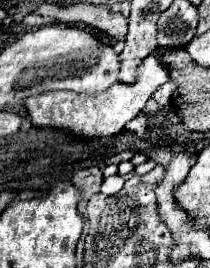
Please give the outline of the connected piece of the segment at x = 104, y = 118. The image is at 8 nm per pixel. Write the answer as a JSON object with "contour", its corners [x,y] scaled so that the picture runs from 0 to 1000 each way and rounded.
{"contour":[[[710,201],[690,224],[671,224],[652,254],[652,306],[633,313],[538,313],[519,336],[471,343],[471,351],[367,351],[338,336],[252,336],[252,343],[205,343],[176,358],[148,358],[119,373],[119,410],[138,425],[138,448],[157,470],[252,470],[290,478],[376,507],[405,507],[433,522],[452,545],[490,537],[529,507],[567,500],[614,448],[633,448],[652,425],[671,425],[690,381],[719,366],[719,351],[805,299],[805,254],[767,239],[767,209]]]}

